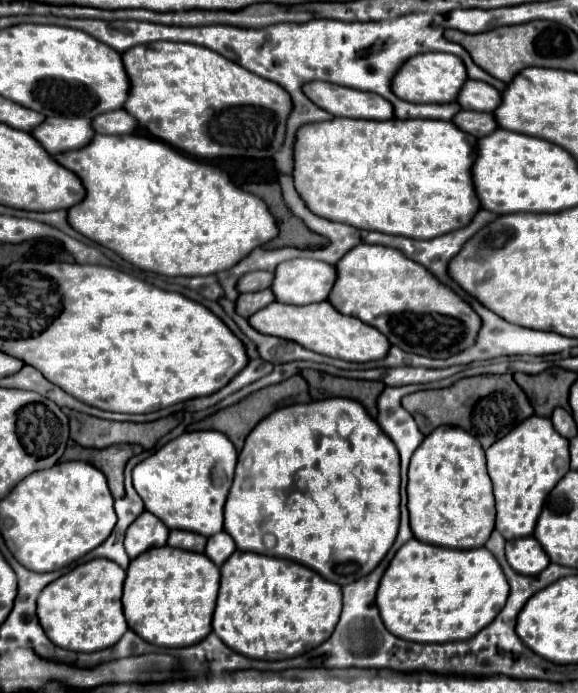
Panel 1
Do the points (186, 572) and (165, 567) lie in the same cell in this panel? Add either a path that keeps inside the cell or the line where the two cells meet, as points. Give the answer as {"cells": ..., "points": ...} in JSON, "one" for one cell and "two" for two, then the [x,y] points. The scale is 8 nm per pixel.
{"cells":"one","points":[[175,568]]}

